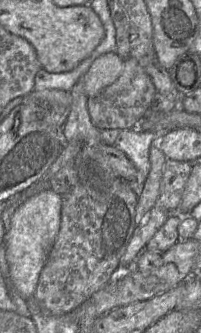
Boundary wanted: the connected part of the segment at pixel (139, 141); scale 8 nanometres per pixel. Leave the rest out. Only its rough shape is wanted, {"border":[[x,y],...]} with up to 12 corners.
{"border":[[122,130],[114,146],[137,170],[130,183],[140,195],[150,172],[152,131]]}

